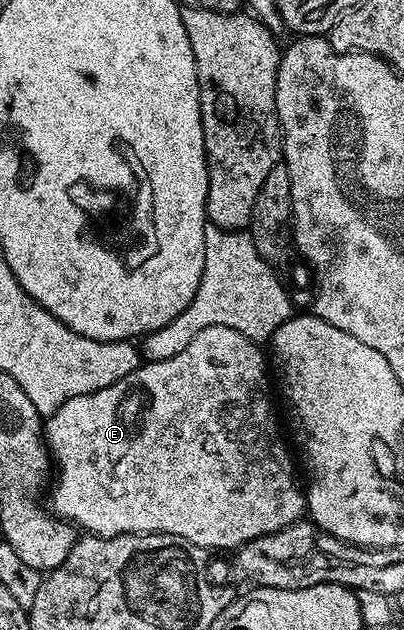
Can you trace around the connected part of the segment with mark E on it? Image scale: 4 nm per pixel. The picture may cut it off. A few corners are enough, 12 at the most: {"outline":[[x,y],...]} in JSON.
{"outline":[[205,327],[45,421],[54,516],[234,551],[304,516],[262,348]]}

